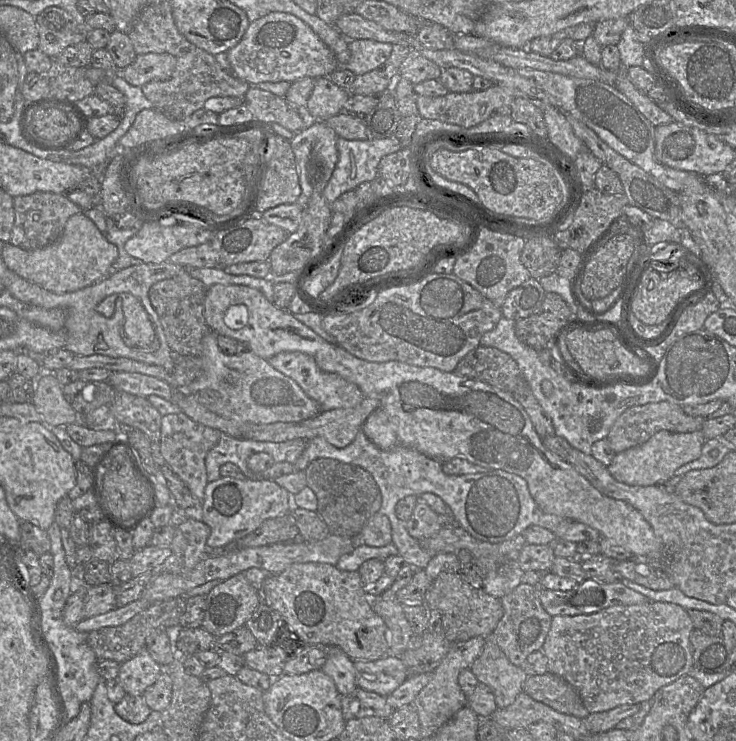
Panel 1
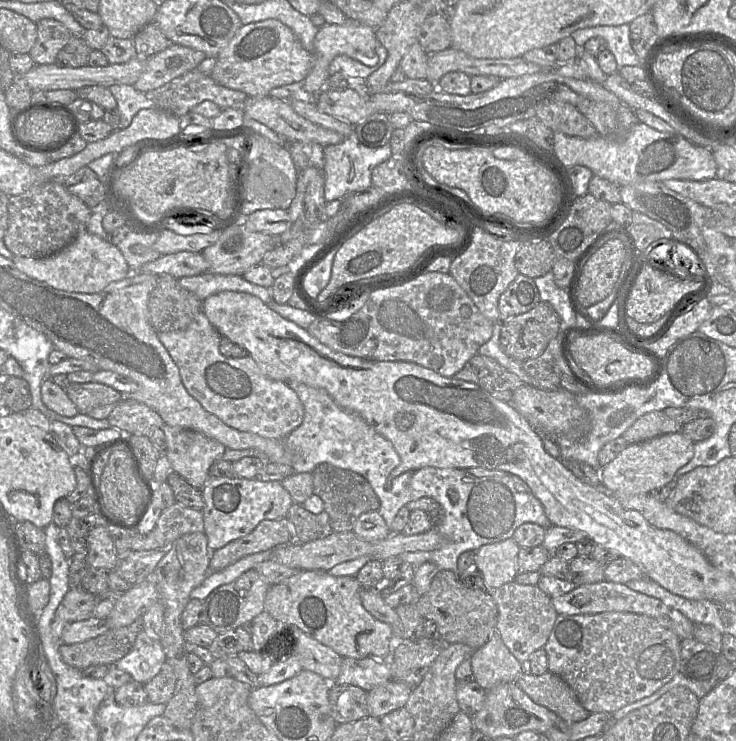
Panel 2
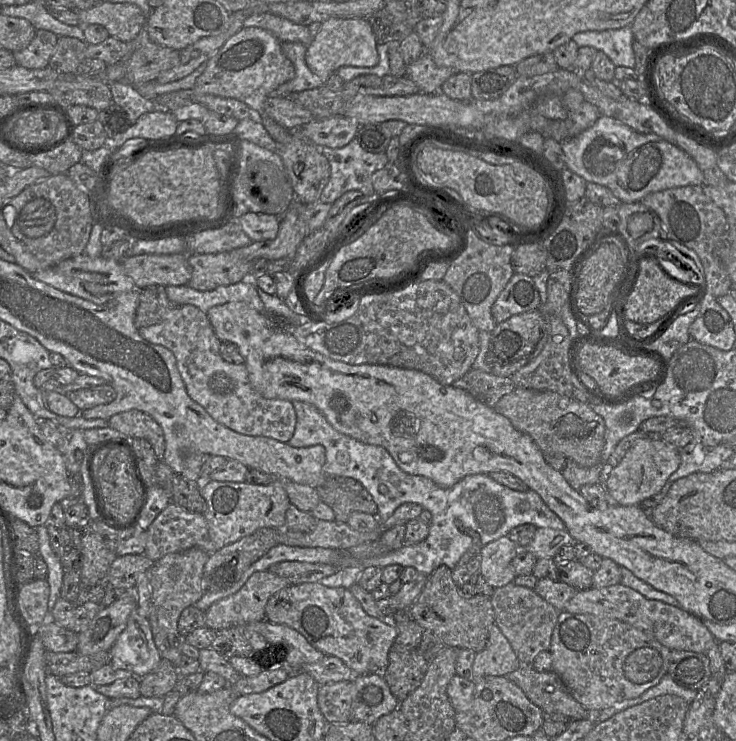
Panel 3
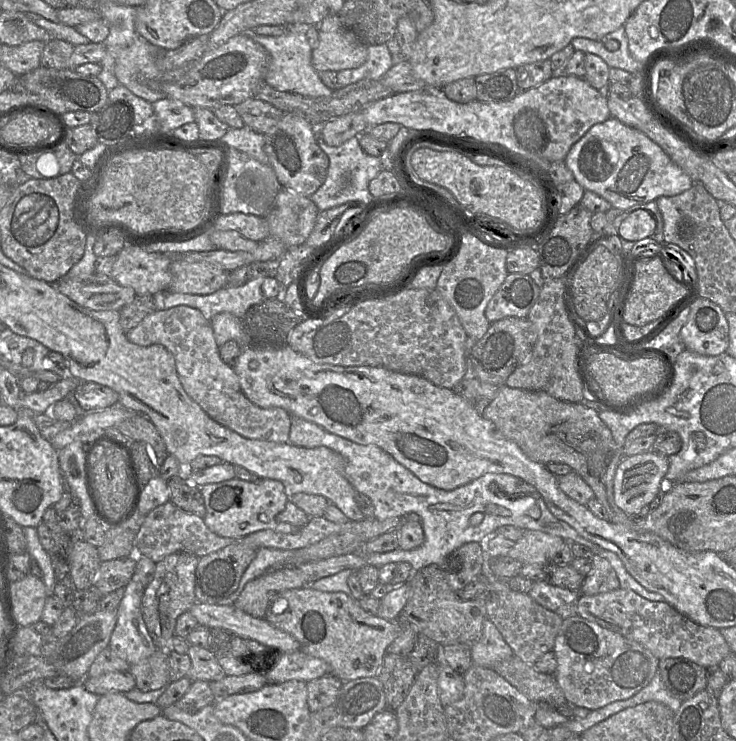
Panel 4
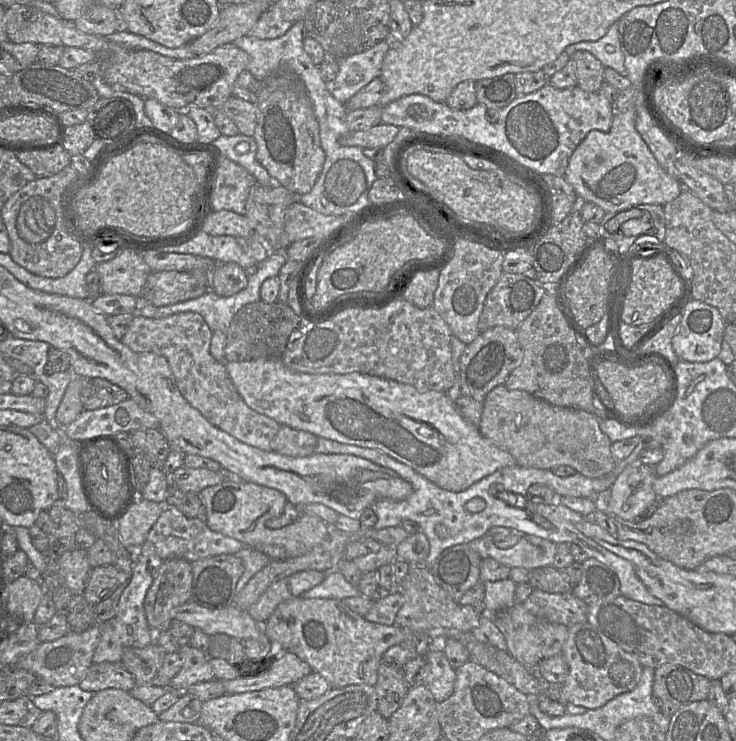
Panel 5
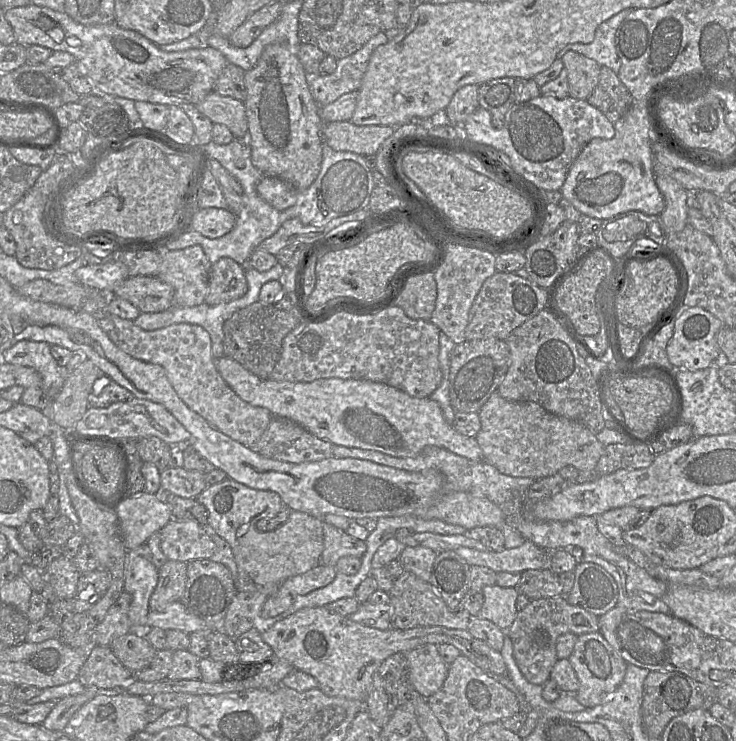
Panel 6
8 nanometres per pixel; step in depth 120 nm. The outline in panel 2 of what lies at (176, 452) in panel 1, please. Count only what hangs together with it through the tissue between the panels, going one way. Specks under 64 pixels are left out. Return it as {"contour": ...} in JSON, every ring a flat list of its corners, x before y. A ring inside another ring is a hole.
{"contour":[[164,425,165,455,175,473,191,486,201,490,209,478,211,466,226,447,204,434,179,426]]}

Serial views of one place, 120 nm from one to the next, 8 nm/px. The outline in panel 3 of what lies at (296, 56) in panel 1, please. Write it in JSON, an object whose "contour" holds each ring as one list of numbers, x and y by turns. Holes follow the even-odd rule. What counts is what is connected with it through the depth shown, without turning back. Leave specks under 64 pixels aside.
{"contour":[[243,27,207,61,205,71,197,78,194,92,198,94,210,94,224,98,234,98,245,103,254,114,261,118,261,123,271,135,271,137,279,144,284,145,292,140,292,131,279,125,270,118,264,110,264,103,270,94,276,90,281,84,293,79,295,69,291,61,283,54,281,42,269,31,258,27]]}

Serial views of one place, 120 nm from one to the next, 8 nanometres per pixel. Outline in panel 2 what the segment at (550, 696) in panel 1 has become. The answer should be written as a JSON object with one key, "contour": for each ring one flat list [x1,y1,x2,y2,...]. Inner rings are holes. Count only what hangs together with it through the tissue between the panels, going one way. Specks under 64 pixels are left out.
{"contour":[[549,670,542,675,524,671,515,683,533,702,551,710,569,724,584,720,590,715,571,687]]}

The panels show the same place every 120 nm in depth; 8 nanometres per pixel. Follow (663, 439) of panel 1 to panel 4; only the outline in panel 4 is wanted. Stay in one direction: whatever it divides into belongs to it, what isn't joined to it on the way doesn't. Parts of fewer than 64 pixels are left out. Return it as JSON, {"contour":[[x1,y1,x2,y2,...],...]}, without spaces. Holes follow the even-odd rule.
{"contour":[[648,451,623,457,616,468,613,491,615,504,627,515,636,515,660,493,660,482,669,468,668,456]]}

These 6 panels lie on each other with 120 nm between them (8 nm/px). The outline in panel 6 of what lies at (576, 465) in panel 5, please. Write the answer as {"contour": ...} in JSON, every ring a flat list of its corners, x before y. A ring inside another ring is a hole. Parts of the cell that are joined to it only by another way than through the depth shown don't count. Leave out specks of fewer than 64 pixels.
{"contour":[[496,390,491,394,486,403,481,407,478,414,480,418,481,428,475,438,482,450,483,461,494,466,500,473,505,475,509,475,512,477,528,477,534,480,540,480,542,478,546,478,558,473,563,467,568,465,574,466,575,468,577,468,577,470,579,470,579,472,593,472,600,457,604,452,605,446,597,439,595,434,593,434,587,427,585,427,581,423,565,417,554,415,535,402,512,402,505,400,499,395]]}

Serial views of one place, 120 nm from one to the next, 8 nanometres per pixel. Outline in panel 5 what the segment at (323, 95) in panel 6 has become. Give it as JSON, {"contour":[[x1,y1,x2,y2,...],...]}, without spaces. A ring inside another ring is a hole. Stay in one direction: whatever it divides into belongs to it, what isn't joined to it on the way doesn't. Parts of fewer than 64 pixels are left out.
{"contour":[[385,40,361,53,339,61,339,73,326,87,340,103,349,99,366,87,374,78,380,77,381,66,389,46]]}

